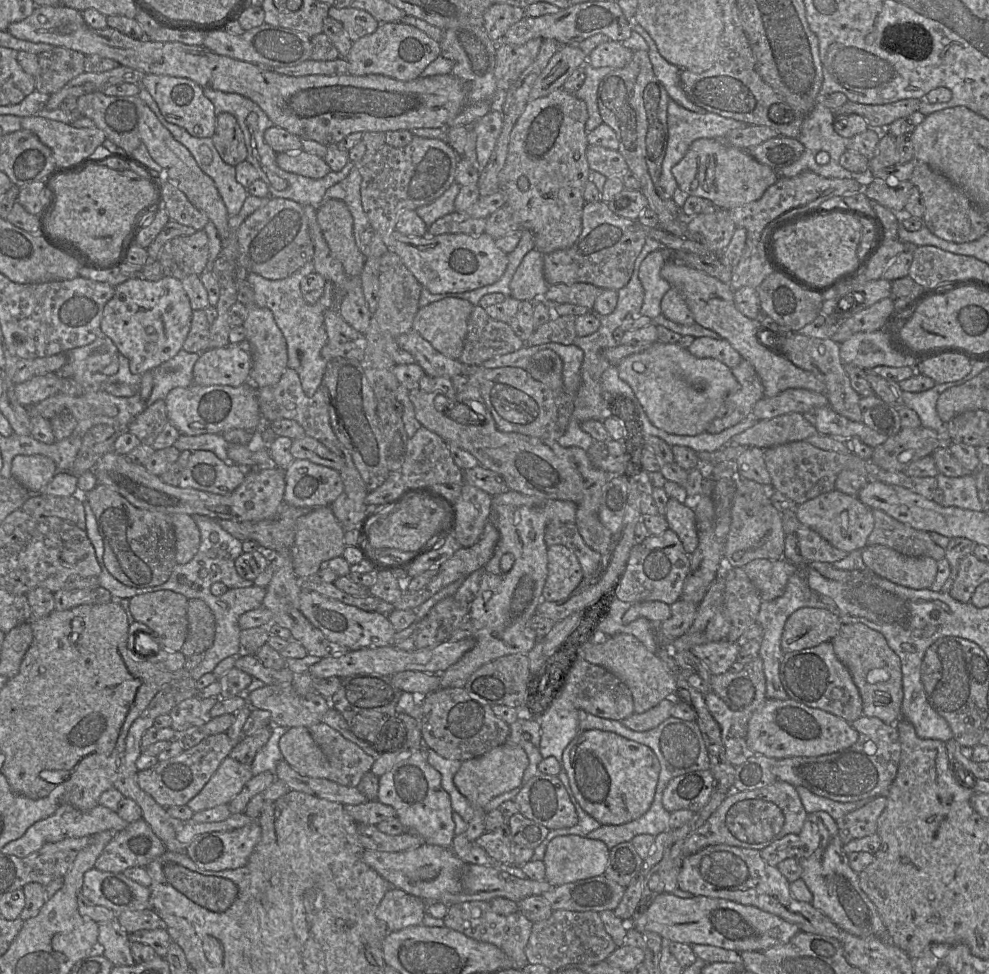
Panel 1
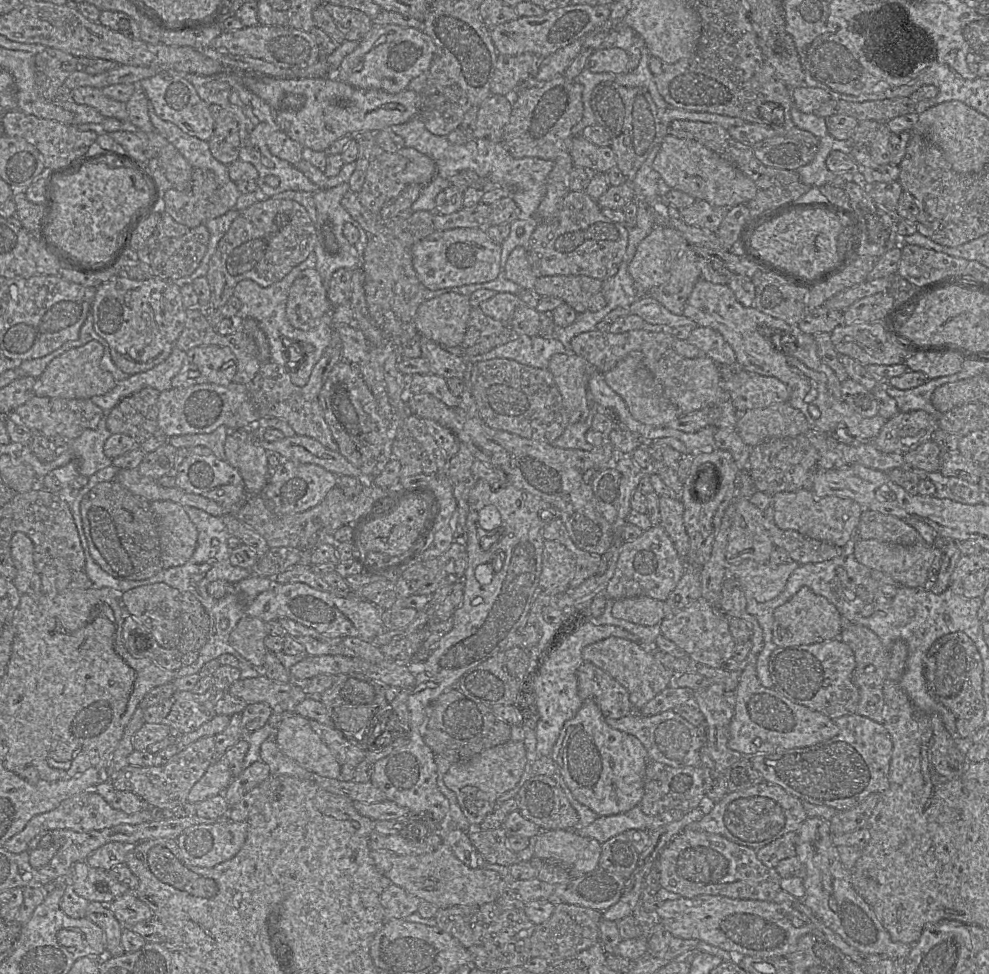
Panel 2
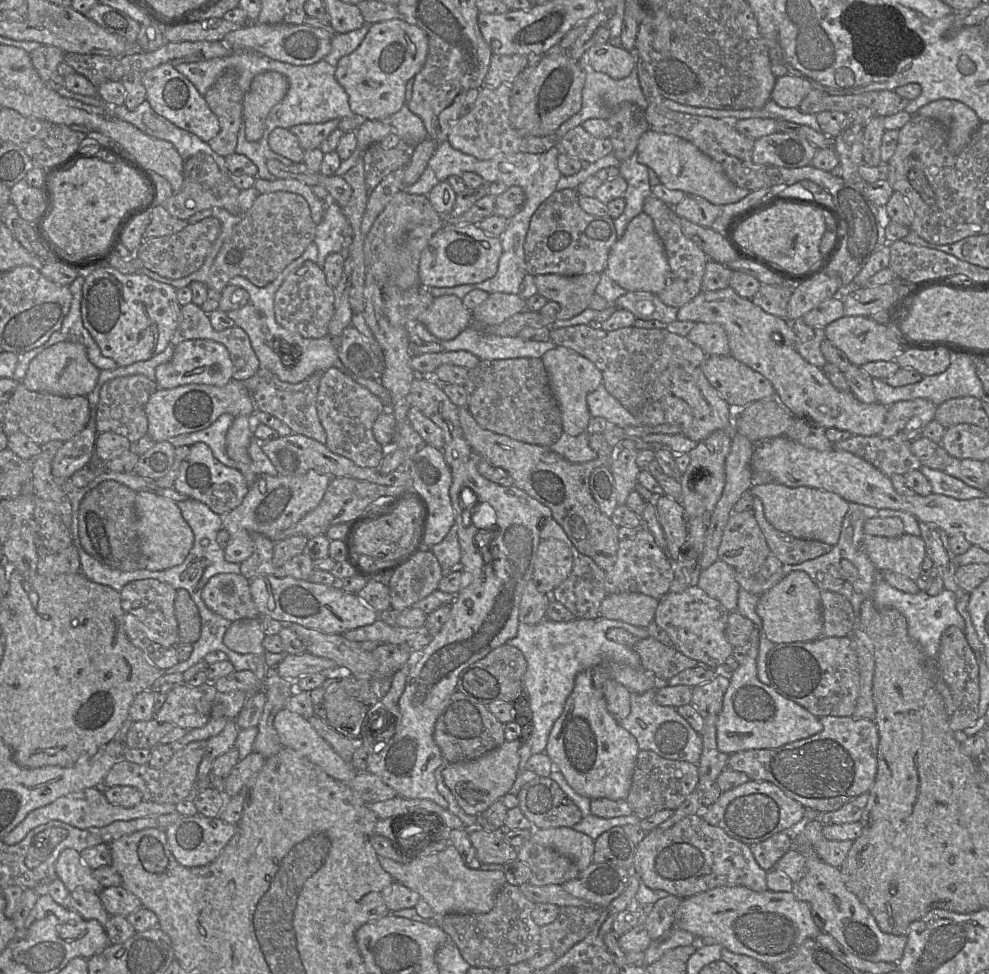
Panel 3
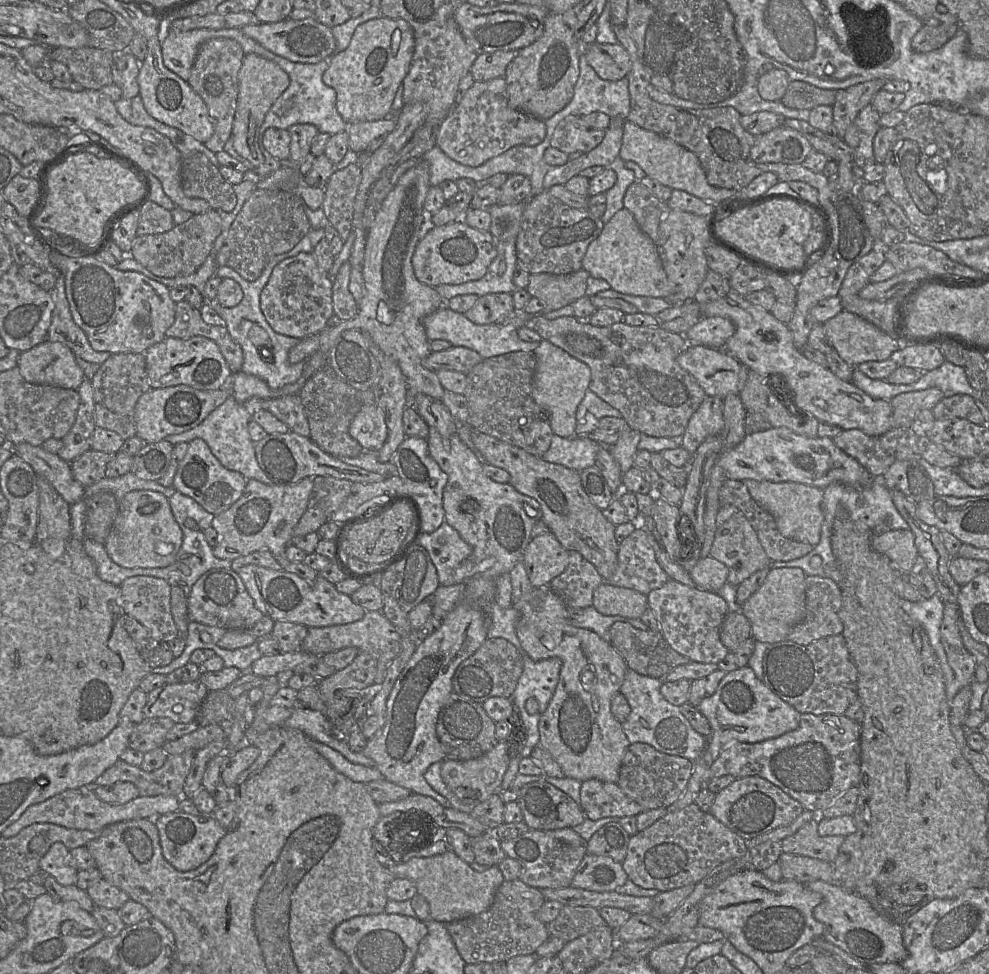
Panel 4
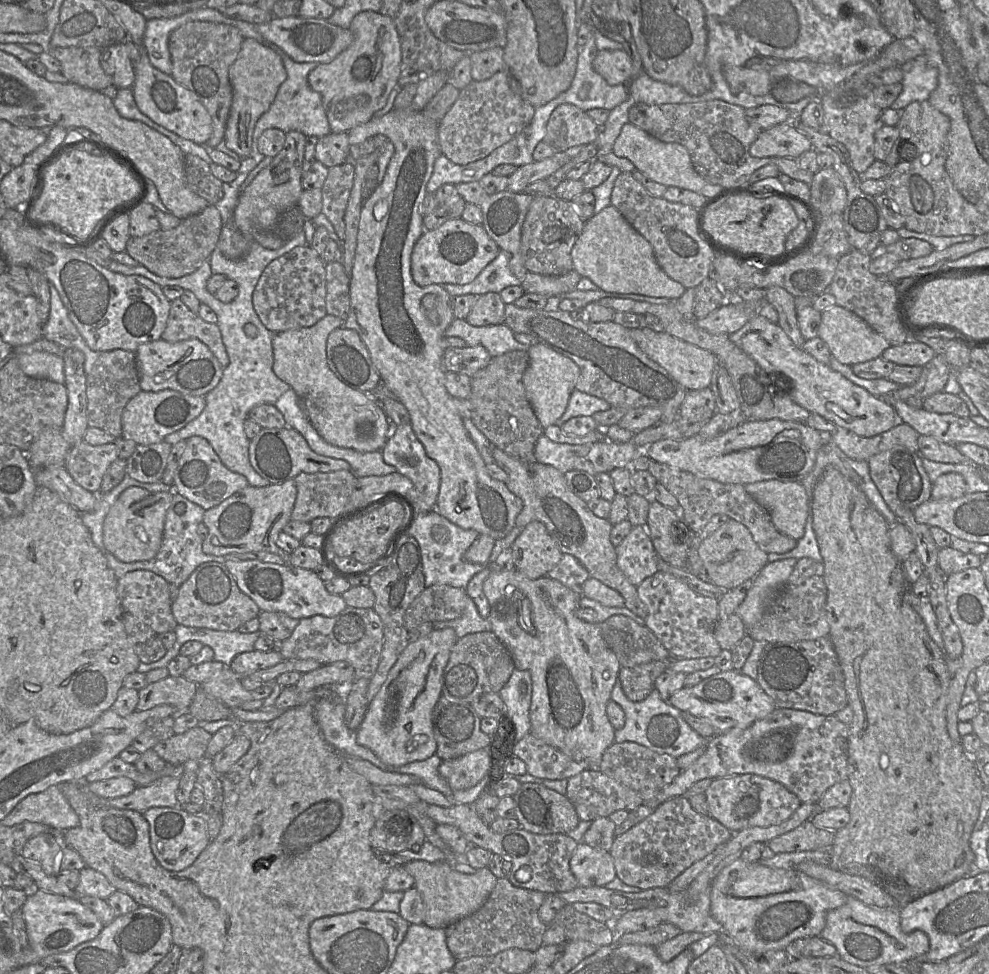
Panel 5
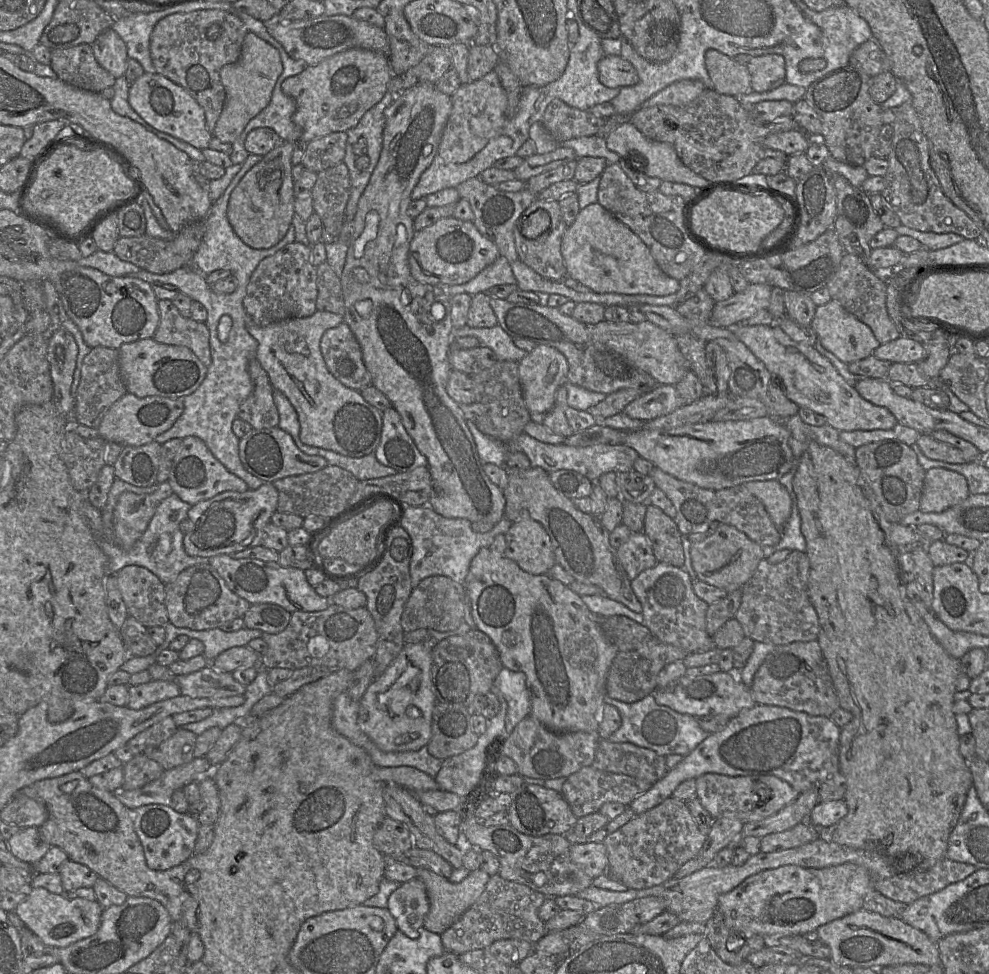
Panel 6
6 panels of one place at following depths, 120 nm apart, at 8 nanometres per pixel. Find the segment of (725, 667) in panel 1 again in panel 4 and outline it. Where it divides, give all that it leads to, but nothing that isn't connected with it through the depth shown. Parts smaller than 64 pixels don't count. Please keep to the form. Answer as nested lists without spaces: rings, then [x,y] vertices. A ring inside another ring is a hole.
[[[669,579],[661,588],[652,590],[647,598],[648,605],[660,626],[660,633],[679,654],[696,663],[718,664],[730,652],[720,640],[720,628],[729,610],[726,600],[718,593],[704,591]]]

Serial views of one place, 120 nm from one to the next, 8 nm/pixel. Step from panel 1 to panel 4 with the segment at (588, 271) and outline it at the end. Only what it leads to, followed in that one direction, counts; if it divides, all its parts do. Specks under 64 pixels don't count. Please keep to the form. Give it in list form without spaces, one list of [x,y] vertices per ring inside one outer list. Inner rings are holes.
[[[546,191],[526,203],[516,240],[517,266],[530,274],[570,274],[582,269],[589,245],[597,239],[605,223],[588,210],[571,207]]]

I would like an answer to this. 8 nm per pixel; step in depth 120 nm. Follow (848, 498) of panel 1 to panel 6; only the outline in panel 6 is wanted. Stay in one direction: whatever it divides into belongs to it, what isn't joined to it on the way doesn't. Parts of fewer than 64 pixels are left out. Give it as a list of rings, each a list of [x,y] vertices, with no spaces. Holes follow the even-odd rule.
[[[778,480],[746,483],[748,490],[765,506],[775,526],[781,530],[792,511],[792,501],[787,489]]]

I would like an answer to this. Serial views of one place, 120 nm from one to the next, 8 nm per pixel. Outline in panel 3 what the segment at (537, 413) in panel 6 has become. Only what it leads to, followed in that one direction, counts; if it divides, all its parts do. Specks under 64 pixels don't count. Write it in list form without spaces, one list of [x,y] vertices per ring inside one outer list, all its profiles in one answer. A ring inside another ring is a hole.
[[[563,346],[548,350],[541,357],[547,372],[550,388],[558,403],[563,432],[577,436],[584,432],[591,418],[586,402],[587,395],[602,384],[600,370],[587,358]]]

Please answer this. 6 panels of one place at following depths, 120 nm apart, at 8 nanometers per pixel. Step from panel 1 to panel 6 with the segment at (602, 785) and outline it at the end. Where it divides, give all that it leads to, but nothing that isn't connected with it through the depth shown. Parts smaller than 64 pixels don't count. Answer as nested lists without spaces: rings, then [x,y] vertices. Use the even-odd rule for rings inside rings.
[[[483,547],[471,561],[469,572],[463,583],[471,605],[471,616],[476,629],[485,633],[499,652],[503,666],[512,671],[523,672],[526,675],[526,686],[531,701],[531,715],[539,720],[546,728],[556,733],[568,732],[597,732],[600,714],[605,704],[606,678],[613,659],[618,653],[617,647],[607,638],[602,627],[591,619],[592,612],[583,602],[580,595],[573,592],[567,585],[547,574],[533,575],[522,570],[518,564],[500,555],[491,548]]]

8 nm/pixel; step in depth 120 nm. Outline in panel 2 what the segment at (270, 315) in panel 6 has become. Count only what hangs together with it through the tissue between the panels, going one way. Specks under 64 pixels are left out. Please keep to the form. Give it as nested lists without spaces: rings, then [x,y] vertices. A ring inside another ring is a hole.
[[[315,268],[302,271],[288,294],[286,317],[290,324],[303,331],[311,330],[332,309],[319,272]]]

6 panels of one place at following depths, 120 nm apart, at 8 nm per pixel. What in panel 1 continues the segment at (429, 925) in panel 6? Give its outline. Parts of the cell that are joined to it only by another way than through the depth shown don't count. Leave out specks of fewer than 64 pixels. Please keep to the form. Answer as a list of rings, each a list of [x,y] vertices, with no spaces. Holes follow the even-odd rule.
[[[423,844],[417,849],[403,852],[382,852],[365,850],[363,861],[387,880],[392,887],[419,897],[426,902],[438,902],[445,894],[461,891],[460,877],[467,865],[450,848],[439,845]]]

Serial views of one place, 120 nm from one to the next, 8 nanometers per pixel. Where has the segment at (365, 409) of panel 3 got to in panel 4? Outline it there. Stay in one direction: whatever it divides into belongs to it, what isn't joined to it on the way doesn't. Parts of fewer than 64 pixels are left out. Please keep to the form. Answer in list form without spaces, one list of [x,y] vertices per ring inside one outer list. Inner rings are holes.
[[[330,366],[311,376],[299,392],[310,428],[310,439],[324,452],[336,458],[356,457],[364,450],[349,434],[349,426],[365,404],[375,403],[374,393],[356,390],[337,376]]]

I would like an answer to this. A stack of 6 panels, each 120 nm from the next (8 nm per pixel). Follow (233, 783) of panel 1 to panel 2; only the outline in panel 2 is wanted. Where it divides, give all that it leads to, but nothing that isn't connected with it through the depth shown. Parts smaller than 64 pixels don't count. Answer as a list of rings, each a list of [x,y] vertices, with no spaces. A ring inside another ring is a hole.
[[[216,761],[192,787],[187,802],[197,804],[208,798],[223,794],[233,779],[234,776],[228,767]]]

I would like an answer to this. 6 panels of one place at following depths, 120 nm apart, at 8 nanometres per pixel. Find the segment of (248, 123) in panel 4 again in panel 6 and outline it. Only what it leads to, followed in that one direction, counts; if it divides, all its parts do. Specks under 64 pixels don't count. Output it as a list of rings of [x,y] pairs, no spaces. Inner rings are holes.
[[[247,32],[237,62],[225,65],[219,72],[226,99],[212,137],[223,143],[232,144],[243,132],[248,122],[269,104],[282,71],[283,65],[277,49],[253,32]]]

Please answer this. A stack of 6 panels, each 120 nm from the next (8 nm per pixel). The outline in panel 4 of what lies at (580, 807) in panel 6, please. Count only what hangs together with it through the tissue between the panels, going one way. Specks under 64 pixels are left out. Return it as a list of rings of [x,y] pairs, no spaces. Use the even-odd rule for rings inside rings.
[[[597,779],[581,782],[580,800],[580,807],[585,816],[593,821],[605,817],[637,816],[643,811],[616,783]]]

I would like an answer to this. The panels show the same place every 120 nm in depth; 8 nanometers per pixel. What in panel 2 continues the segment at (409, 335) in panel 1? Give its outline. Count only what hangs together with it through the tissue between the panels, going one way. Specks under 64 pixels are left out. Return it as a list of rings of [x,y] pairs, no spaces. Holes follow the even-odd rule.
[[[420,336],[421,357],[424,357],[430,366],[430,373],[445,379],[463,378],[466,363],[463,357],[454,355],[443,349],[439,344]]]

